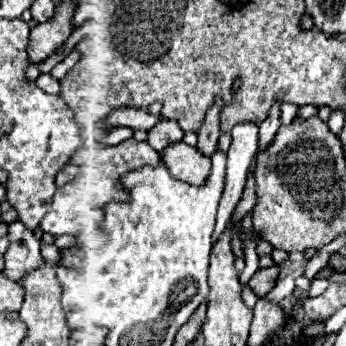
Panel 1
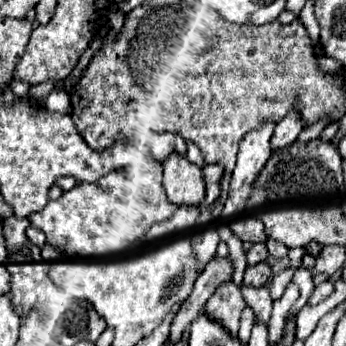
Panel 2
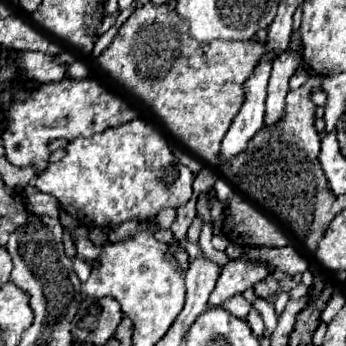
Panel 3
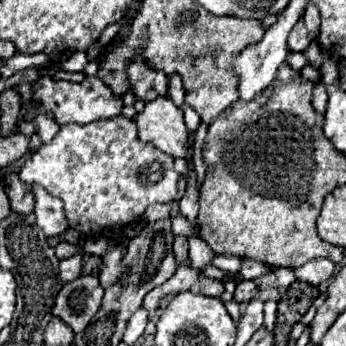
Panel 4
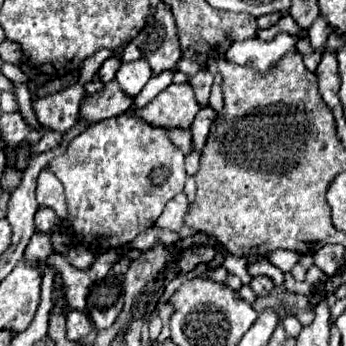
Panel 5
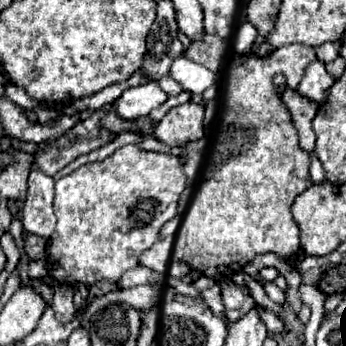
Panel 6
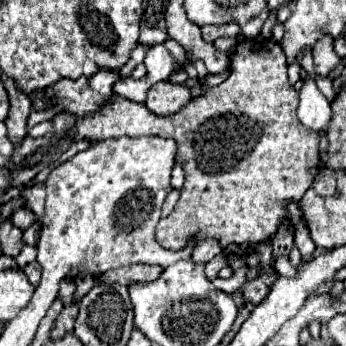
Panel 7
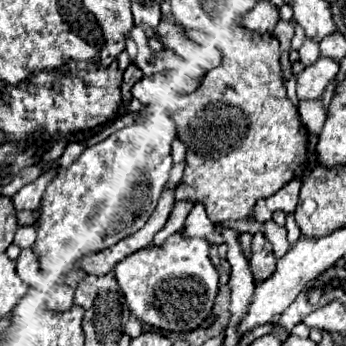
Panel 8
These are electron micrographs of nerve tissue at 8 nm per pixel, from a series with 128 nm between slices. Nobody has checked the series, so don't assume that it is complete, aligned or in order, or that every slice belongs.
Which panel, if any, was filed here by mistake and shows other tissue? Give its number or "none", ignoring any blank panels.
none

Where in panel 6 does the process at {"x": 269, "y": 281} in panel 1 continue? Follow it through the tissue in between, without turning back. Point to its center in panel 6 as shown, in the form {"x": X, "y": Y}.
{"x": 238, "y": 300}

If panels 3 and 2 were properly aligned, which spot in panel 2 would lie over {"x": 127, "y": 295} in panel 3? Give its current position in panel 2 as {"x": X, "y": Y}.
{"x": 115, "y": 280}

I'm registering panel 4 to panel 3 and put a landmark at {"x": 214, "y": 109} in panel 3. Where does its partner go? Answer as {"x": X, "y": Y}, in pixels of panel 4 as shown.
{"x": 227, "y": 84}

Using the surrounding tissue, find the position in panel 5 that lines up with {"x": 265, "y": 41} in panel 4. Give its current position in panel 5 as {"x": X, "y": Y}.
{"x": 275, "y": 35}

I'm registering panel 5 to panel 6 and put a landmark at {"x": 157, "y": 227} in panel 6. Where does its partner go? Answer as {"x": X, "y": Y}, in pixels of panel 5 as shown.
{"x": 164, "y": 200}

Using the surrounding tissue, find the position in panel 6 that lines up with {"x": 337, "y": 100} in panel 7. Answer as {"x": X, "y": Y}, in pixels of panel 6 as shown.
{"x": 322, "y": 106}

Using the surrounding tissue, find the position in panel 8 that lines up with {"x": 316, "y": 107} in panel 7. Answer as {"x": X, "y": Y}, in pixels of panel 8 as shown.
{"x": 312, "y": 99}

